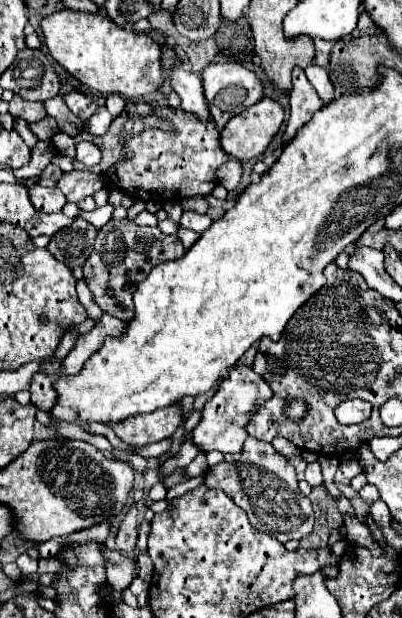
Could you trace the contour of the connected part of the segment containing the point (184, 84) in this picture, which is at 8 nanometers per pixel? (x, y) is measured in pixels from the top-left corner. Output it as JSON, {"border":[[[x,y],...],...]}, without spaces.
{"border":[[[177,65],[177,67],[173,67],[173,73],[171,73],[171,85],[173,85],[173,91],[181,97],[183,111],[193,113],[203,123],[211,121],[209,107],[205,103],[203,85],[201,85],[201,79],[197,75],[191,75],[185,71],[183,65]]]}

